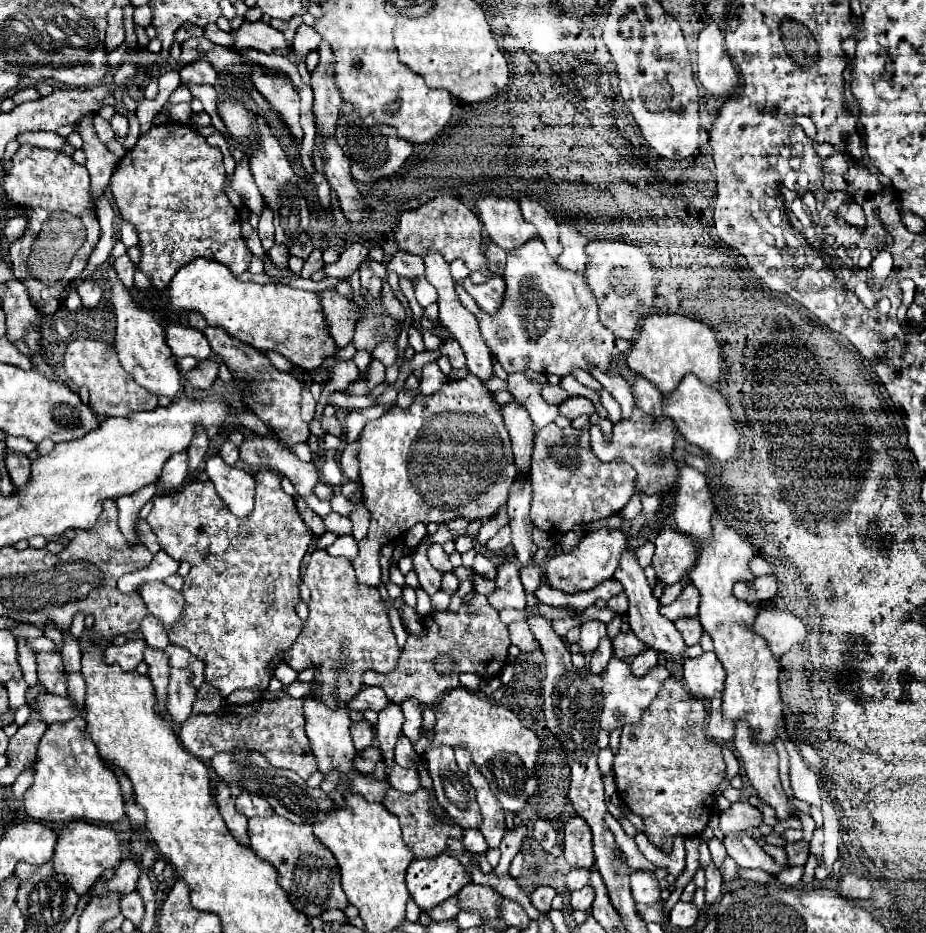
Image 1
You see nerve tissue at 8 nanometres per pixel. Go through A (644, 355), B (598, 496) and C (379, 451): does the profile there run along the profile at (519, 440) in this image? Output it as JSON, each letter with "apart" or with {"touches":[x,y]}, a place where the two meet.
{"A":"apart","B":{"touches":[532,456]},"C":{"touches":[510,441]}}

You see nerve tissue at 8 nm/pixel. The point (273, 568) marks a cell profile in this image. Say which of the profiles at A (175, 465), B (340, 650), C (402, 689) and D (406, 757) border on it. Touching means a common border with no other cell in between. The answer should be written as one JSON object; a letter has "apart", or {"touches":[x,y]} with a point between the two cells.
{"A":{"touches":[175,490]},"B":{"touches":[295,639]},"C":"apart","D":"apart"}

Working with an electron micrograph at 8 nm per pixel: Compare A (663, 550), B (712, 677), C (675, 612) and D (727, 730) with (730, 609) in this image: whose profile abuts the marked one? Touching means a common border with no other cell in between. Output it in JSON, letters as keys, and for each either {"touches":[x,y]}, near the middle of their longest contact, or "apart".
{"A":{"touches":[695,562]},"B":{"touches":[724,670]},"C":{"touches":[699,595]},"D":{"touches":[722,713]}}

